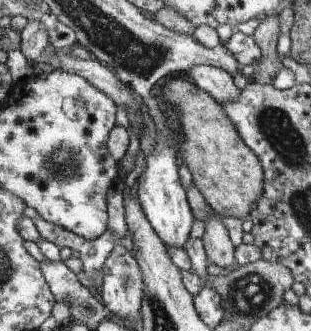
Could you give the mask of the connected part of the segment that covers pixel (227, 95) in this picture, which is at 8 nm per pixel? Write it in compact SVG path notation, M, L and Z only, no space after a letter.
M197 65L188 72L187 76L222 105L238 101L242 96L242 89L235 84L228 70L212 65Z

